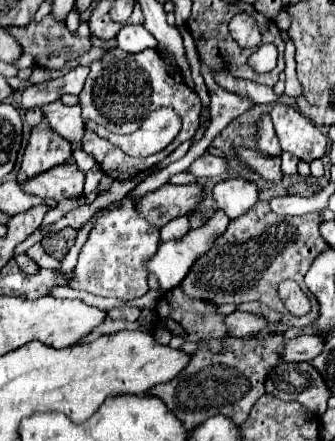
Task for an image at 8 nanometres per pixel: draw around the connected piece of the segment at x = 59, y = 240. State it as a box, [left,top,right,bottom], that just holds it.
[41,228,77,258]

